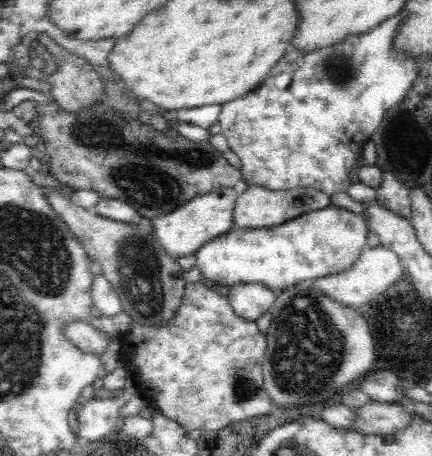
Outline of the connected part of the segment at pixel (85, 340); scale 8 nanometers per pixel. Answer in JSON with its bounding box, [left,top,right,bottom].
[64,321,110,358]

